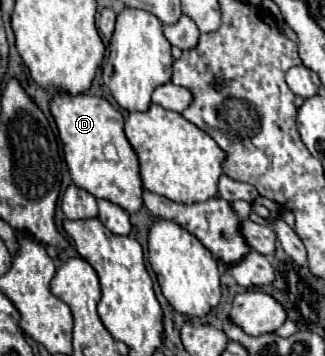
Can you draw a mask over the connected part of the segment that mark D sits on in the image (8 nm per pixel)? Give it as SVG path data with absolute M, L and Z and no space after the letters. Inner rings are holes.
M56 93L52 103L50 103L50 111L54 115L54 121L58 125L60 131L60 139L62 139L62 147L64 147L64 157L66 157L66 165L70 171L70 177L74 181L74 185L70 185L62 197L62 211L68 219L90 219L98 215L98 207L96 207L96 199L106 199L112 201L116 205L120 205L124 211L128 213L136 213L142 209L142 177L140 177L140 165L138 165L138 155L132 149L132 145L128 143L126 135L124 135L124 119L120 115L118 109L114 109L106 99L102 97L92 97L92 95L60 95ZM104 145L116 145L118 149L118 163L112 163L104 157Z

